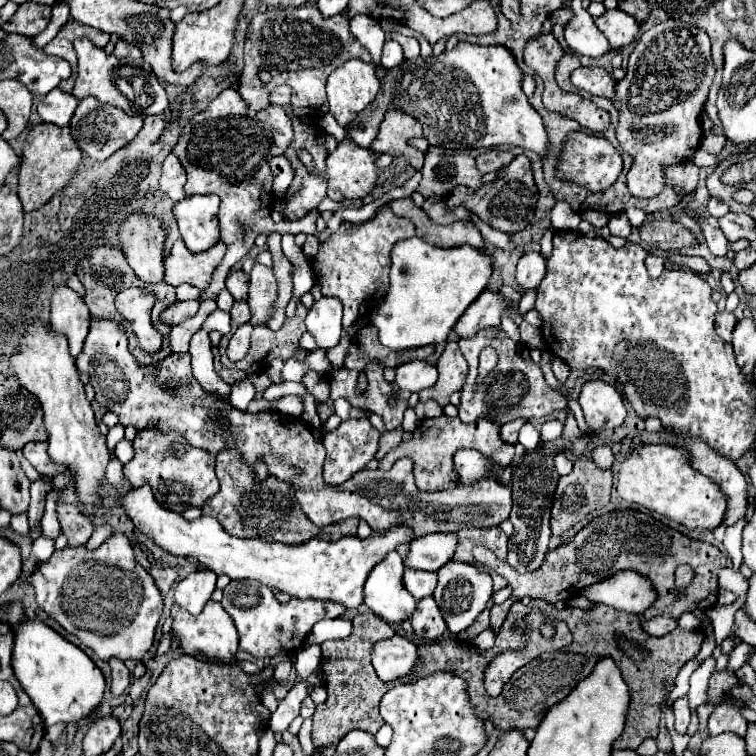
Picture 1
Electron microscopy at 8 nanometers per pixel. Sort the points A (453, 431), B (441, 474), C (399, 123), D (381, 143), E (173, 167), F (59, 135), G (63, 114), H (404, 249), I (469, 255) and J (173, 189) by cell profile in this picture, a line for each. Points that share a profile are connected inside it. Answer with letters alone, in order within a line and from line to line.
A B
C D
E J
F
G
H I

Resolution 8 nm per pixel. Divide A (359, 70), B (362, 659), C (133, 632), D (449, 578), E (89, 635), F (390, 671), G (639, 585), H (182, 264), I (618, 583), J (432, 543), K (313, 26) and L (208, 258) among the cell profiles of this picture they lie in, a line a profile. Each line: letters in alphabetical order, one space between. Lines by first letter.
A
B
C E
D
F
G I
H L
J
K

